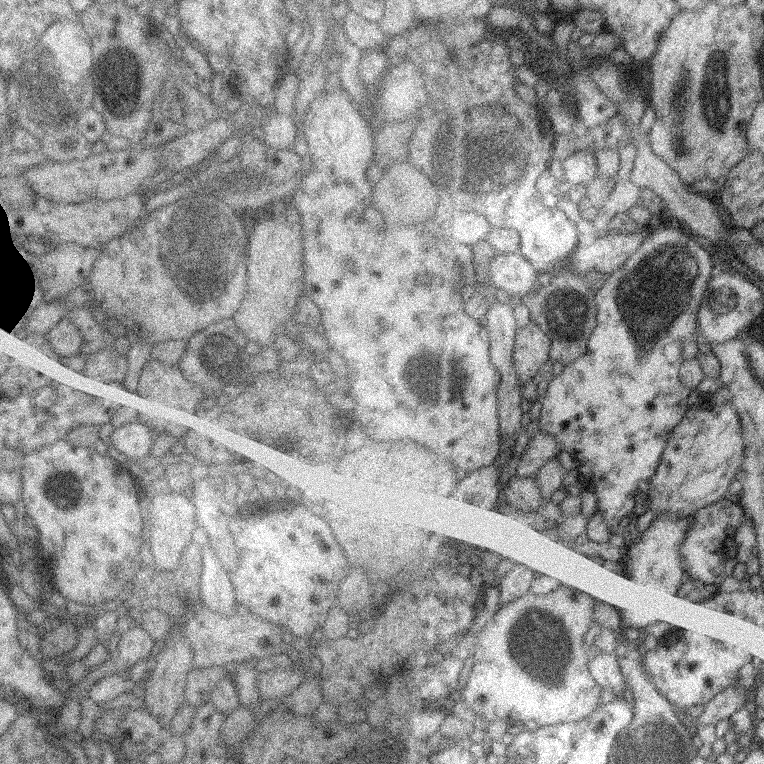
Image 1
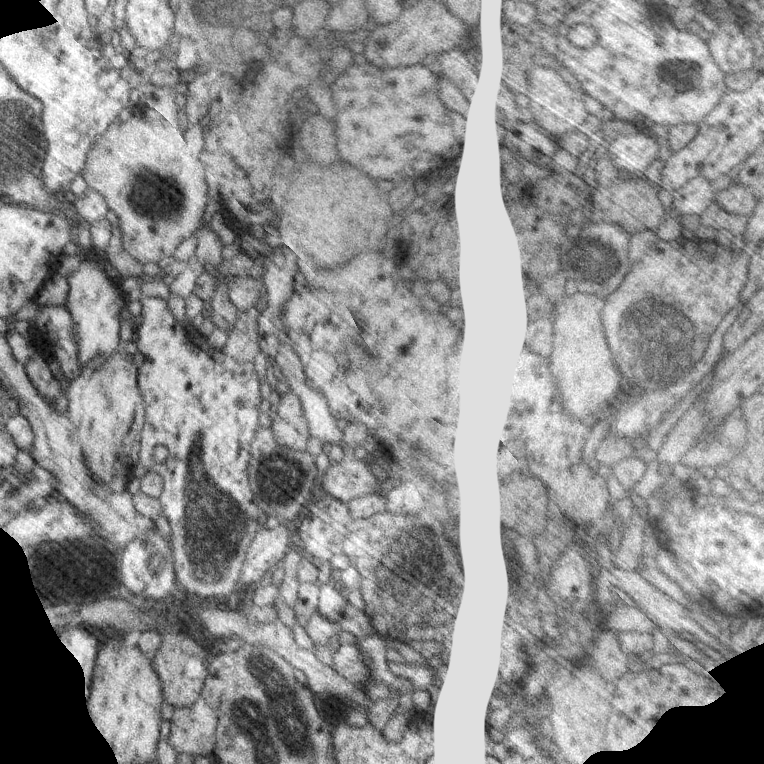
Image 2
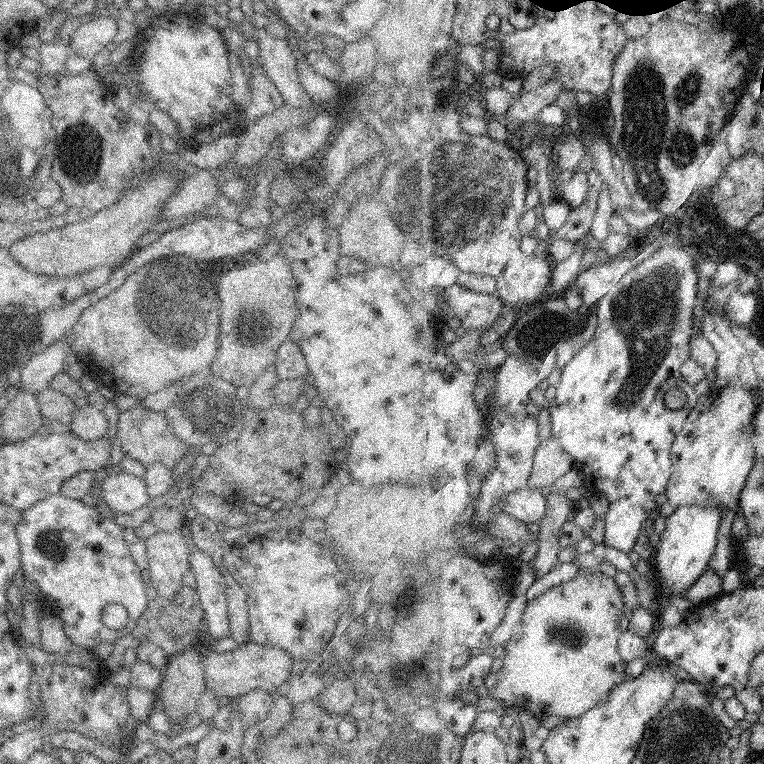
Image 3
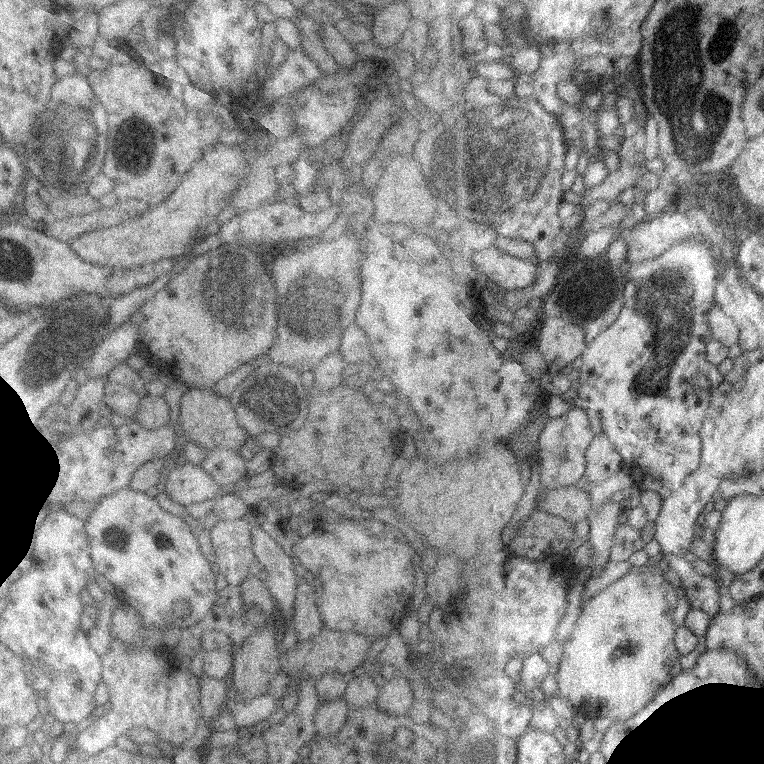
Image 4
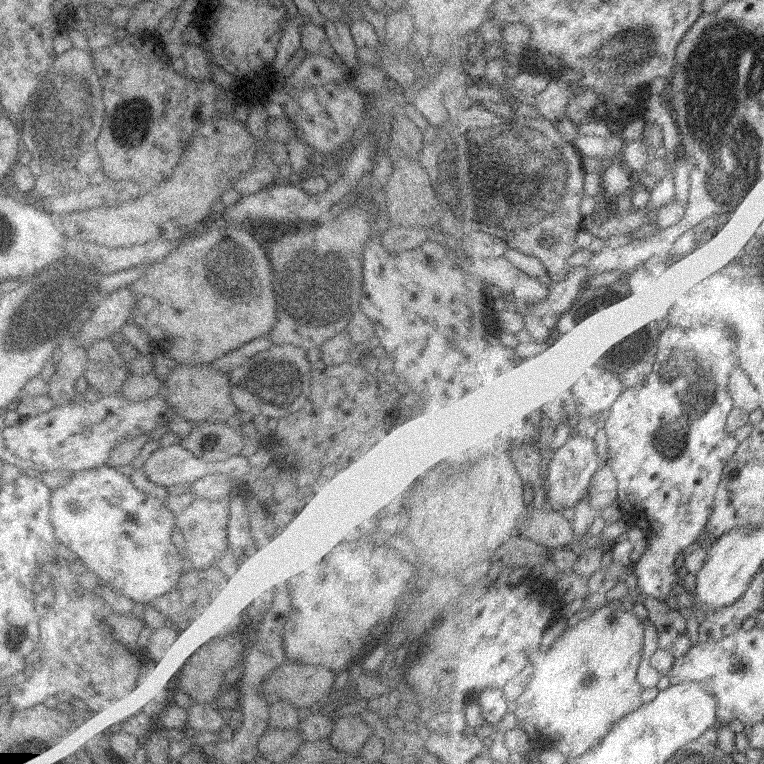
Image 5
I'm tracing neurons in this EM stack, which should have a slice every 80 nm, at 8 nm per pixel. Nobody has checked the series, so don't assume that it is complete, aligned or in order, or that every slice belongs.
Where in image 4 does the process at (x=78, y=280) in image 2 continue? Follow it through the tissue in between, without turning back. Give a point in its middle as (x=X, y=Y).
(x=746, y=535)

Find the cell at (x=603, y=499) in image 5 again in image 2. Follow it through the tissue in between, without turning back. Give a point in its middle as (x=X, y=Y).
(x=241, y=343)

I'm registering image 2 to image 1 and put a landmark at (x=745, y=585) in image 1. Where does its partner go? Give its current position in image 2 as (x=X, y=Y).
(x=9, y=317)

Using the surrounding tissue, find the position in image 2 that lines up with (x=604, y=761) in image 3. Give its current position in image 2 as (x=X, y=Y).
(x=67, y=96)

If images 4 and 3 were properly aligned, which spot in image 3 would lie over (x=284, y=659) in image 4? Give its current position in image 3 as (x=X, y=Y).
(x=212, y=670)

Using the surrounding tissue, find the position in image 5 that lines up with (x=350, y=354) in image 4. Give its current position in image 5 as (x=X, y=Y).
(x=352, y=338)

